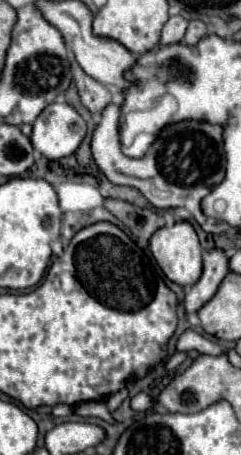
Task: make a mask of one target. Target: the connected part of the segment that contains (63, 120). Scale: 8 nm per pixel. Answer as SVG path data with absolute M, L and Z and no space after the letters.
M51 103L35 119L31 143L43 157L59 161L77 151L85 133L87 125L71 105Z

